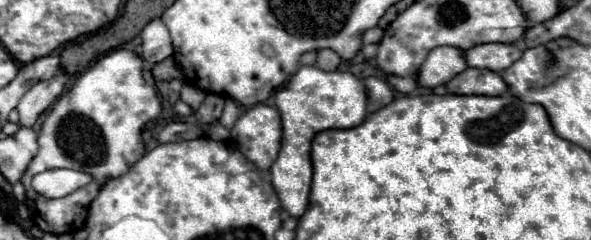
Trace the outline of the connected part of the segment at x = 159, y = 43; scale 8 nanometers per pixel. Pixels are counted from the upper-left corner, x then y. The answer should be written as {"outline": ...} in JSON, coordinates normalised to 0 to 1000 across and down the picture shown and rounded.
{"outline":[[[274,79],[254,88],[240,121],[237,146],[240,146],[240,238],[244,238],[244,254],[261,271],[261,263],[271,263],[294,221],[288,138],[284,138],[281,104],[274,96]]]}

